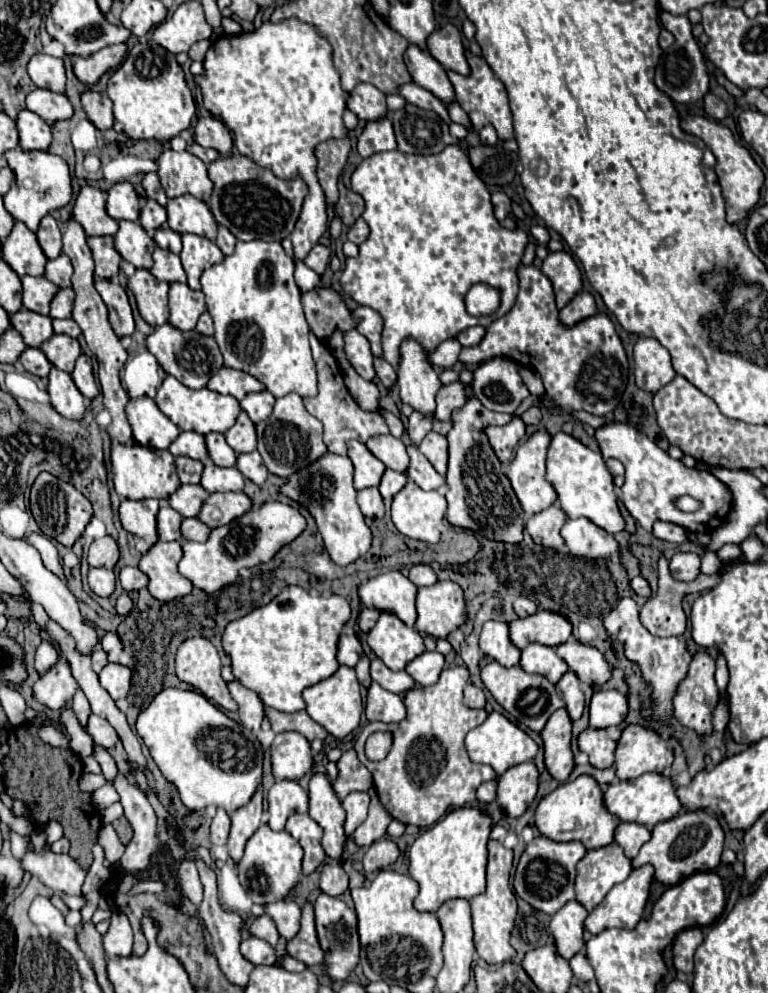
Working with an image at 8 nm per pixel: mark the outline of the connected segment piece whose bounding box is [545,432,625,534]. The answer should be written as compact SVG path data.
M559 432L553 436L549 450L547 450L547 476L545 480L555 488L559 496L559 504L569 518L589 518L593 524L601 526L603 530L617 534L625 530L625 520L617 506L613 476L605 466L601 454L589 450L573 436Z

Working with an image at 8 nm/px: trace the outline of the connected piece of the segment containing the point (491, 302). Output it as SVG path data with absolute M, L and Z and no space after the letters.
M475 284L475 286L471 286L471 290L465 296L465 304L467 304L467 312L471 316L489 316L499 308L501 292L493 286Z

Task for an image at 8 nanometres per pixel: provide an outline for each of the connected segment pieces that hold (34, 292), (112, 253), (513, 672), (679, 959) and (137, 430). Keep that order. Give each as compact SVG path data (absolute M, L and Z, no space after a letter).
M23 276L21 284L23 284L23 306L27 310L47 316L49 304L59 288L53 282L49 282L45 276L37 276L37 278Z
M97 236L97 238L87 238L87 244L93 252L95 260L95 276L97 278L115 278L119 274L119 264L121 256L113 248L113 236Z
M489 662L487 666L481 668L481 680L485 684L485 688L493 694L493 698L511 714L511 718L525 726L525 728L531 728L535 732L541 732L547 718L565 706L563 698L557 694L555 690L555 684L551 684L545 676L539 676L539 674L529 674L525 672L521 666L511 666L511 668L505 668L497 662Z
M701 928L681 930L673 940L673 964L677 970L689 974L693 972L693 954L697 946L703 942Z
M131 398L125 406L133 438L141 446L165 450L177 436L179 428L155 404L153 398Z

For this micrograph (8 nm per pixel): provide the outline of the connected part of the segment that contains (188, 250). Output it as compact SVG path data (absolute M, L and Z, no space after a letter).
M183 234L183 250L181 250L181 264L187 274L187 284L191 290L201 290L199 276L205 270L205 266L221 262L225 256L217 248L215 242L201 238L197 234Z

